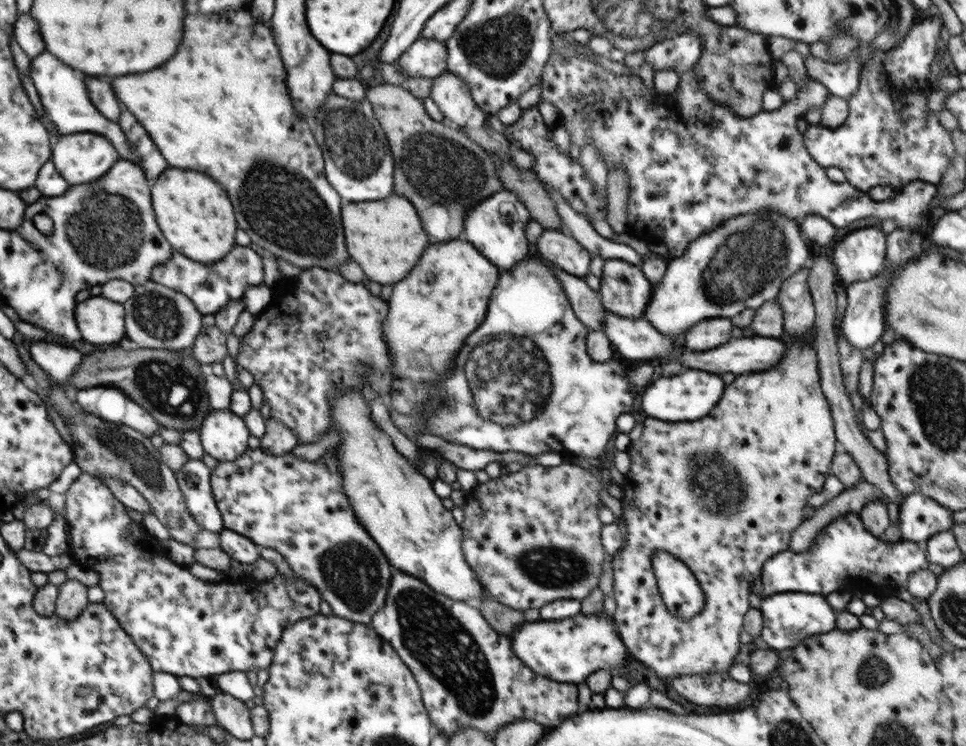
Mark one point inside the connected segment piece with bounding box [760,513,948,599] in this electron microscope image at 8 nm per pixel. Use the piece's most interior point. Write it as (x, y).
(844, 553)

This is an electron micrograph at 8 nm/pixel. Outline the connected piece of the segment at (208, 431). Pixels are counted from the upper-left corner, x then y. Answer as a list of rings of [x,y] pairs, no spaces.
[[[214,410],[206,414],[199,437],[204,453],[221,462],[235,462],[247,453],[248,431],[247,422],[230,410]]]

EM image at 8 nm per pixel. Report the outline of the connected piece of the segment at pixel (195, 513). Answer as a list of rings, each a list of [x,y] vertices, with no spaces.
[[[189,459],[177,475],[192,518],[203,530],[220,534],[225,528],[211,489],[211,474],[202,460]]]

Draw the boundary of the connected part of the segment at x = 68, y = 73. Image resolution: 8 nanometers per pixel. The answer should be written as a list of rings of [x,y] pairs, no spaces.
[[[42,52],[31,60],[29,76],[32,78],[34,86],[39,94],[41,103],[43,104],[45,115],[56,125],[57,132],[62,134],[74,134],[74,132],[96,132],[96,134],[108,134],[107,138],[112,138],[112,142],[116,142],[116,150],[120,150],[120,154],[124,154],[124,160],[139,162],[140,155],[132,150],[132,147],[126,140],[126,134],[122,132],[123,128],[118,126],[117,122],[110,122],[108,118],[104,118],[94,104],[88,100],[88,92],[86,92],[86,84],[82,82],[84,76],[78,72],[74,72],[70,66],[62,64],[56,56],[52,56],[50,52]]]

